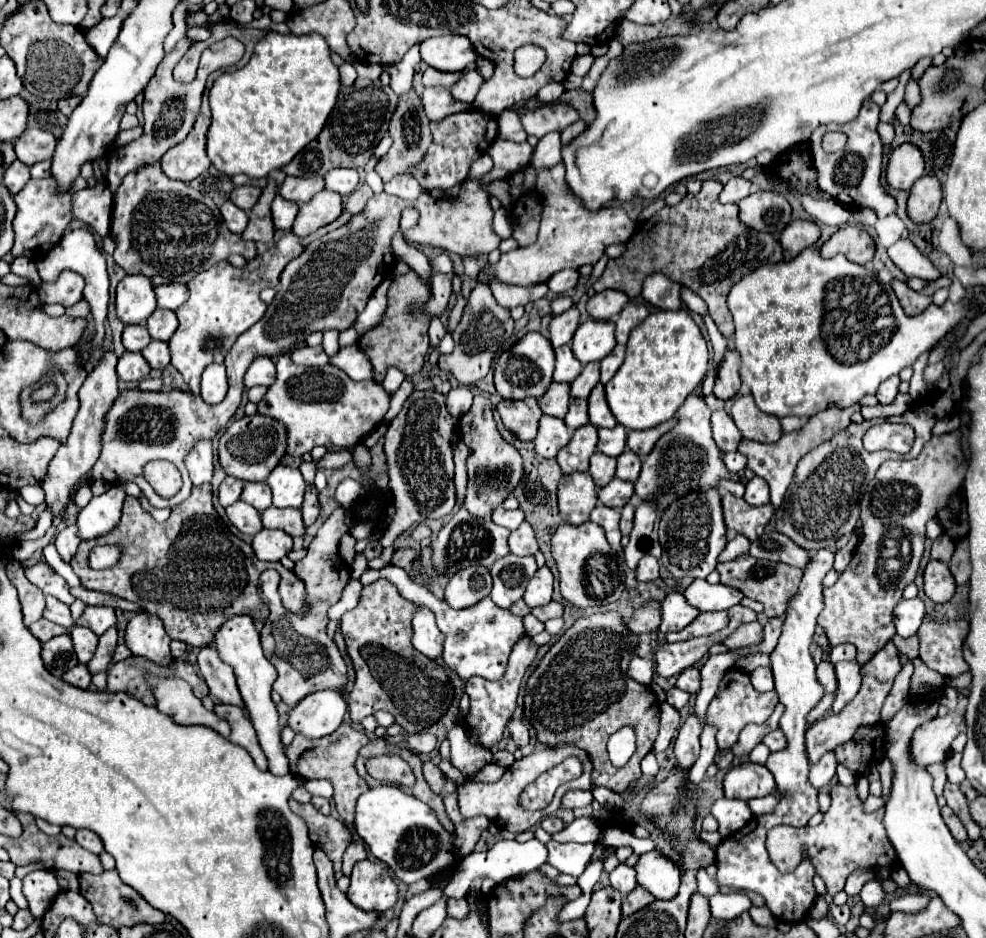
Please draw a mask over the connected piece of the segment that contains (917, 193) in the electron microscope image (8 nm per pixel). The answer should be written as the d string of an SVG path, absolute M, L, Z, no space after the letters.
M923 175L915 181L909 201L907 215L913 223L929 223L935 219L941 205L941 183L935 175Z

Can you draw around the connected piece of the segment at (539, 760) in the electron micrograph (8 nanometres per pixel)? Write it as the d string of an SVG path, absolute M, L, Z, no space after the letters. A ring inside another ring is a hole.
M575 745L545 747L545 749L541 749L541 751L533 751L531 755L523 757L521 761L515 761L515 763L505 771L505 775L503 775L497 783L465 781L463 785L459 785L459 811L461 811L463 819L471 819L471 817L477 817L477 815L485 815L485 817L489 817L495 825L499 825L501 829L507 829L507 831L511 831L511 833L523 833L523 831L527 831L529 827L533 827L535 823L539 823L543 817L547 817L547 815L551 815L553 811L557 811L559 801L561 801L565 791L569 791L569 789L583 789L583 791L589 791L589 789L593 787L593 783L591 783L591 771L593 771L591 759L589 759L589 755L587 755L583 749L579 749L579 747L575 747ZM569 755L575 755L575 757L581 759L581 763L583 763L583 775L581 775L581 779L577 779L575 785L564 785L564 788L560 788L560 790L557 791L557 795L555 795L555 799L553 799L553 803L551 803L547 809L541 809L541 811L525 811L525 809L519 805L519 797L521 797L521 793L525 791L525 787L527 787L529 783L533 783L541 773L545 773L545 771L551 769L553 765L561 763L561 761L563 761L565 757L569 757Z

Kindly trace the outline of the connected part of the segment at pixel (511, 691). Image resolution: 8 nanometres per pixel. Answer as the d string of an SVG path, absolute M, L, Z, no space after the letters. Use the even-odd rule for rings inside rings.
M527 635L521 637L515 645L513 645L513 651L511 651L511 657L509 657L509 667L507 667L507 673L503 675L503 679L491 683L483 677L471 677L465 685L465 693L469 695L471 699L471 707L469 707L469 715L463 719L463 725L467 731L475 733L479 737L479 743L485 747L485 749L493 749L501 739L503 739L503 733L505 733L505 727L507 723L511 721L513 717L513 711L517 707L517 695L519 695L519 685L521 685L521 679L525 675L525 671L529 669L529 665L535 661L537 657L537 651L539 651L539 645L535 645Z

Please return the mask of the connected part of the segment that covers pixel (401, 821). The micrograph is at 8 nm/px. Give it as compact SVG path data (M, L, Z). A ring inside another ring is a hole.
M379 785L365 791L357 799L353 829L367 847L371 847L371 853L379 861L387 863L395 877L407 885L417 879L429 879L435 871L459 861L453 837L443 831L435 811L401 791L397 785Z

